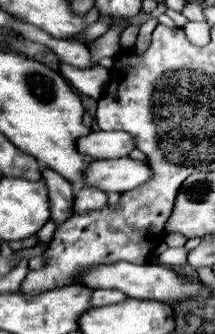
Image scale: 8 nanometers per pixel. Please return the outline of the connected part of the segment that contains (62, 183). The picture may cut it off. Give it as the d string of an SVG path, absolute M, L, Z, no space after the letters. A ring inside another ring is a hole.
M42 168L42 180L46 182L46 188L48 188L52 220L56 224L66 222L68 216L72 216L72 202L74 202L72 184L50 168Z

